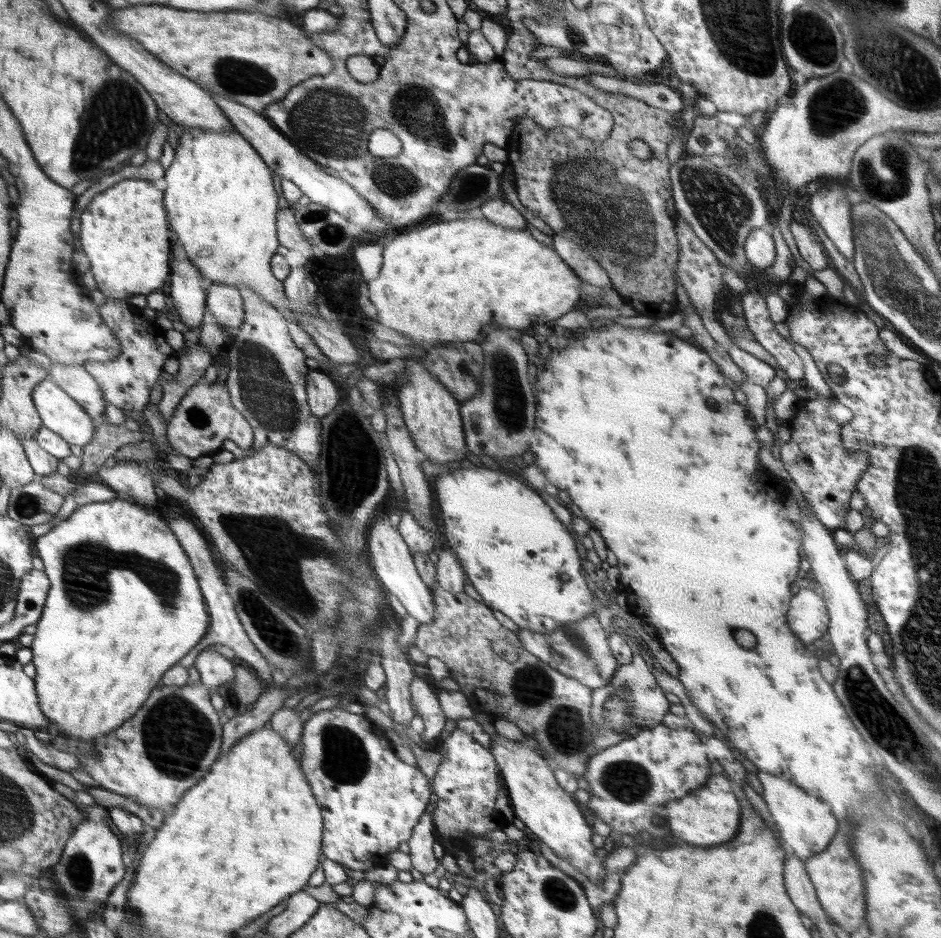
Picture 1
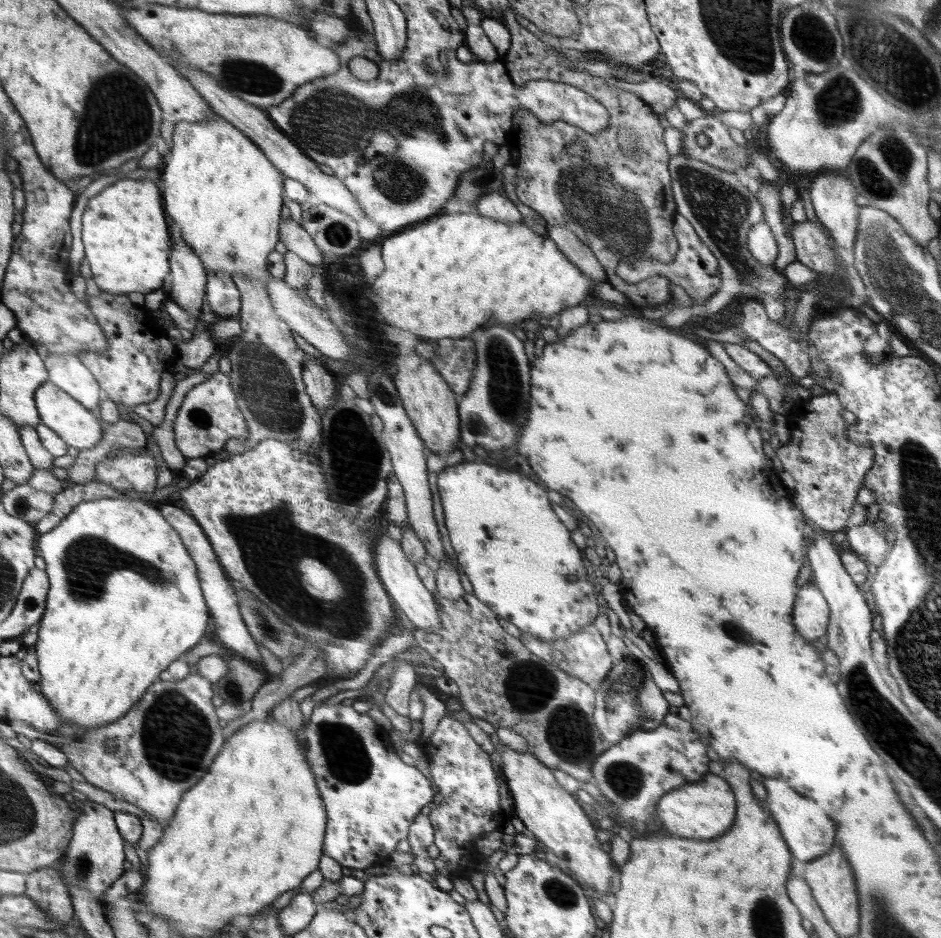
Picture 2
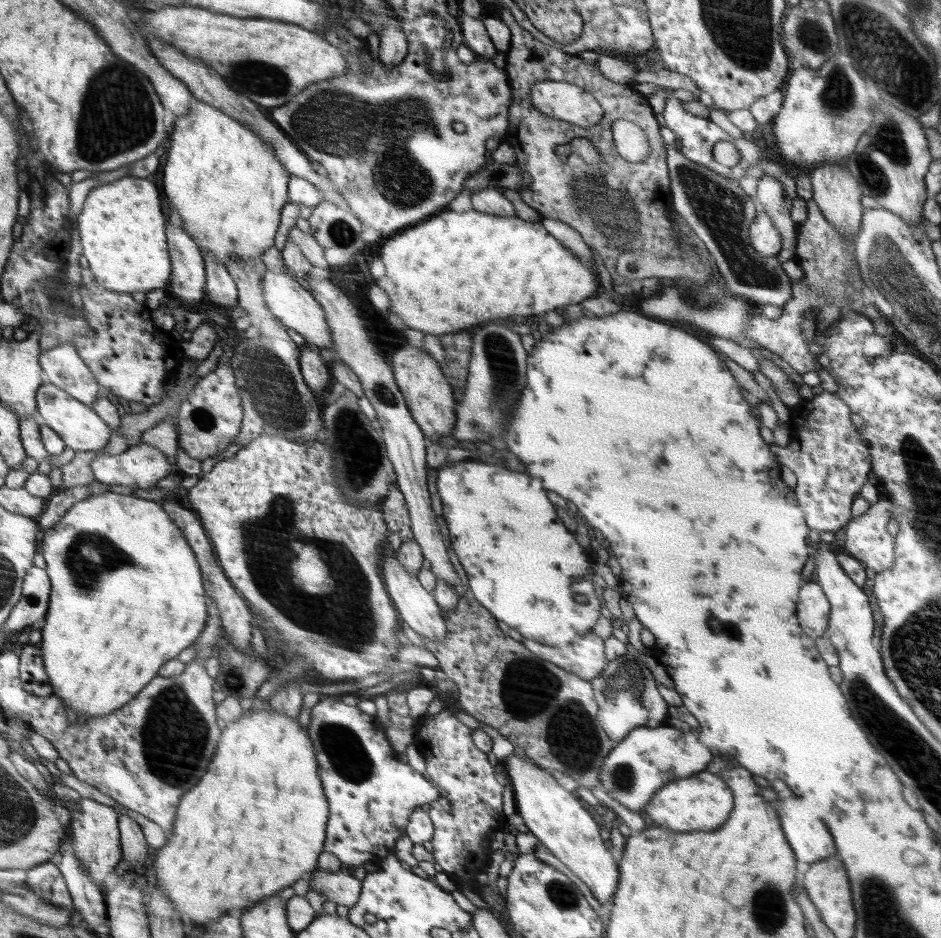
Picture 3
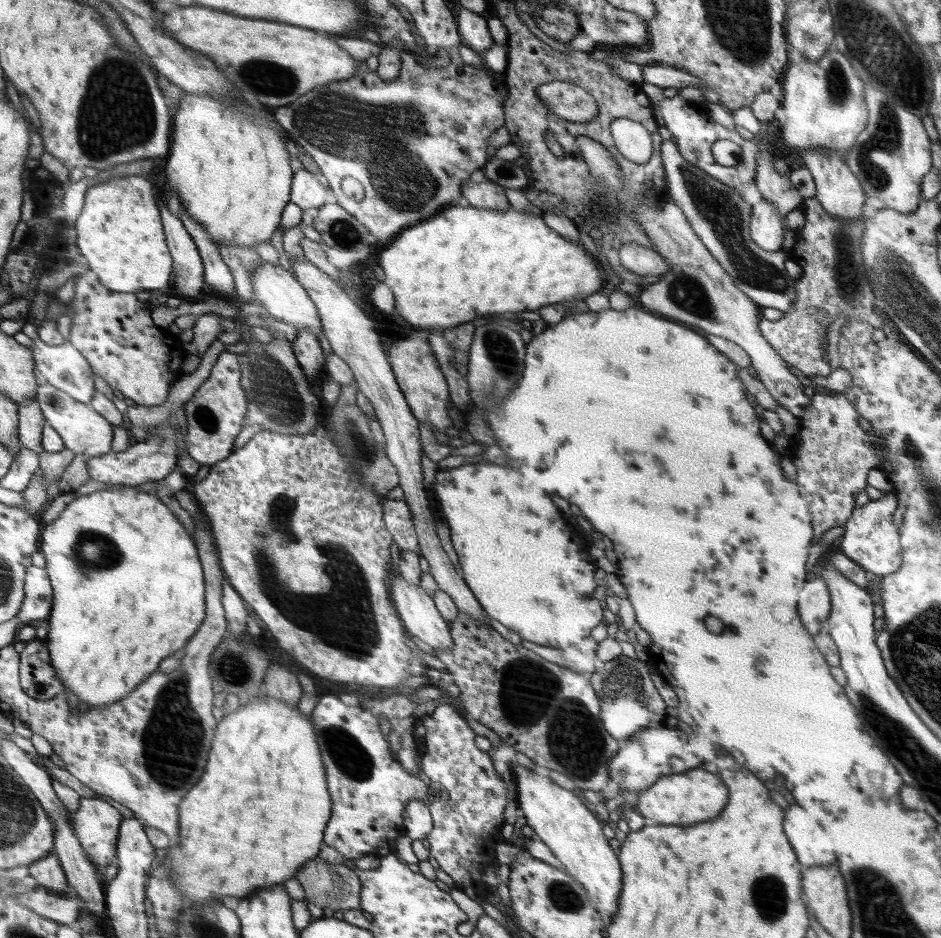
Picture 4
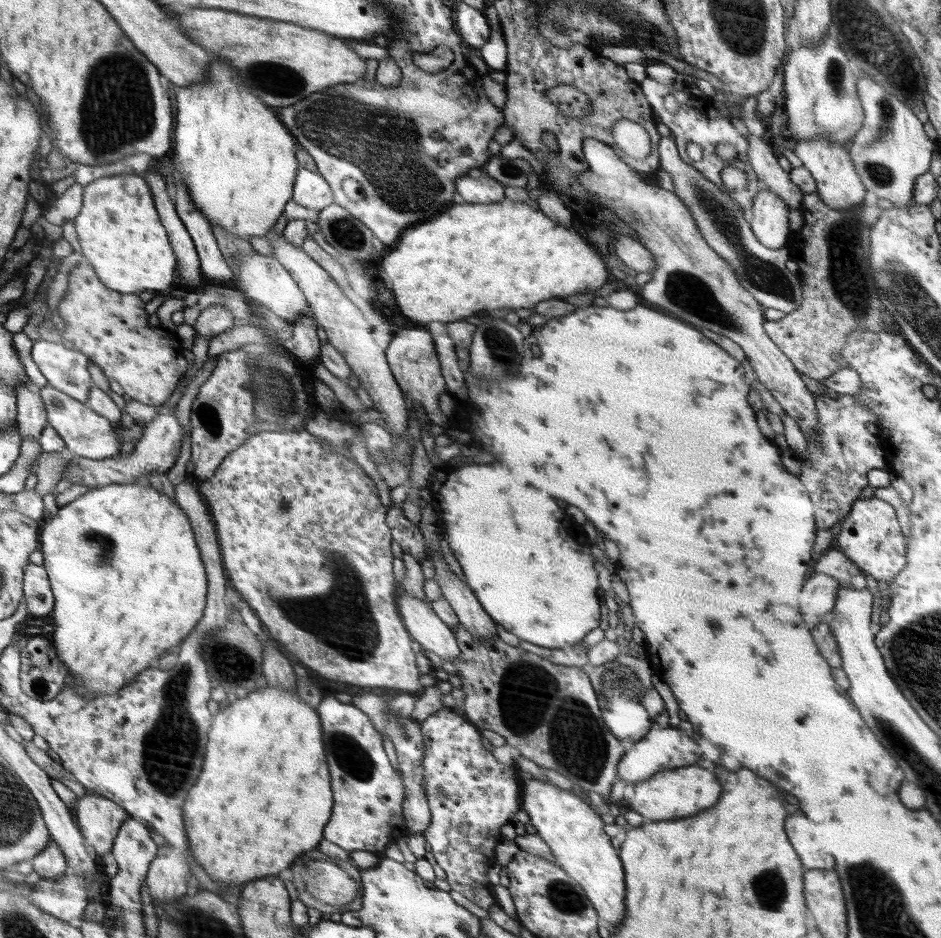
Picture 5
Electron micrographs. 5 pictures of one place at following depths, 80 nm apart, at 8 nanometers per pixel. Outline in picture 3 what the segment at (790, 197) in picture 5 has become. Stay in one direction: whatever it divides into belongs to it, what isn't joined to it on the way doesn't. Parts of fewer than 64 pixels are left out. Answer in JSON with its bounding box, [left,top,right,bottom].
[757,174,798,265]

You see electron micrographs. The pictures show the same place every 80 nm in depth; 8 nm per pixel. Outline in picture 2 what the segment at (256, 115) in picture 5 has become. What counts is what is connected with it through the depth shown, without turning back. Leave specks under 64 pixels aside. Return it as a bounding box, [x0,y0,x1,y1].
[161,114,282,284]

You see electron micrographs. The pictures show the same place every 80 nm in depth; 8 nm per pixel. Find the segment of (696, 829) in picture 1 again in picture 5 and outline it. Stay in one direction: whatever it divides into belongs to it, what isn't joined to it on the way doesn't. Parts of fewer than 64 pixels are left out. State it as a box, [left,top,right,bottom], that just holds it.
[629,765,720,820]

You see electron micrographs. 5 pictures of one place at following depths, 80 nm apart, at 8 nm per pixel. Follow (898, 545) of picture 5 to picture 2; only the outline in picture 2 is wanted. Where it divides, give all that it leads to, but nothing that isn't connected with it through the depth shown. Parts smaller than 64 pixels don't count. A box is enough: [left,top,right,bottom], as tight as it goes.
[845,517,889,567]

